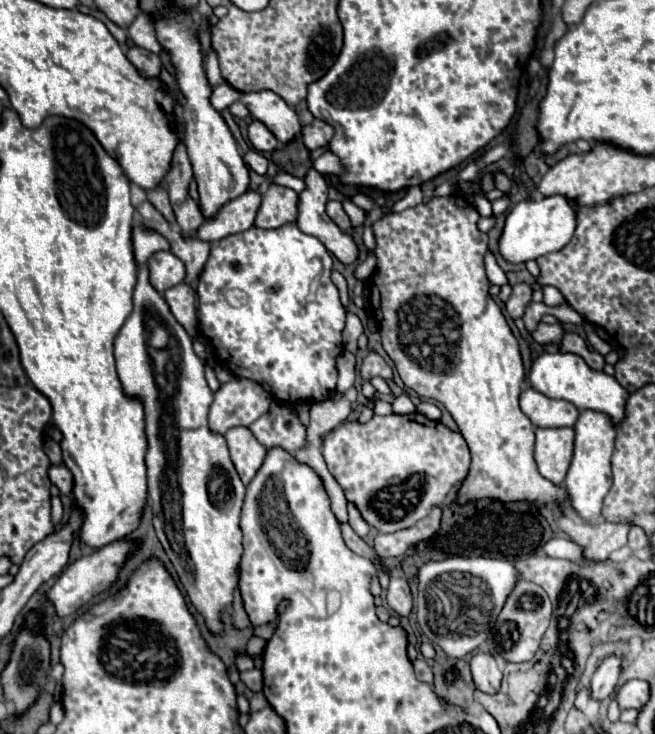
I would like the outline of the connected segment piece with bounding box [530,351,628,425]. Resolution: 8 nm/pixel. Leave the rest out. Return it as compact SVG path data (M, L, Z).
M562 351L540 353L530 367L530 383L536 391L544 393L546 397L566 399L574 403L578 409L594 409L594 411L608 413L614 425L618 425L620 419L624 417L624 403L628 399L628 391L612 375L590 369L580 355L562 353Z

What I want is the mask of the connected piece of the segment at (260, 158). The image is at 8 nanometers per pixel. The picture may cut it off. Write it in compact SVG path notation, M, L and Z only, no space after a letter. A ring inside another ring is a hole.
M246 151L244 153L244 161L248 163L248 167L252 167L256 173L264 175L266 173L266 157L258 151Z

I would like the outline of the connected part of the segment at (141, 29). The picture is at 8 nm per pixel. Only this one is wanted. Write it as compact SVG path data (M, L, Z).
M140 13L140 15L134 19L134 23L130 25L128 33L130 33L130 39L134 41L134 45L138 45L138 47L142 47L142 49L148 49L148 51L152 51L152 53L156 53L156 55L164 51L162 45L158 43L158 39L156 39L154 21L152 21L150 15Z

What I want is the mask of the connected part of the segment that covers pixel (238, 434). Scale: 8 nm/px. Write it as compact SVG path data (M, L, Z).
M232 427L224 433L224 437L230 449L232 463L236 465L242 483L248 485L264 461L266 447L252 435L248 427Z

